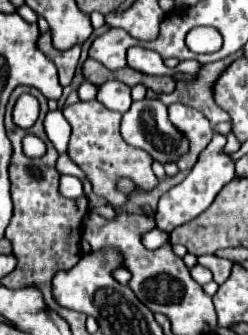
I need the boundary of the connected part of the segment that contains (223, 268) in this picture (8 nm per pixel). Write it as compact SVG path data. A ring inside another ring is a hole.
M204 254L204 256L198 256L198 264L206 266L212 274L214 274L214 282L216 284L224 284L230 276L230 270L232 270L232 262L230 260L224 260L224 258L218 258L214 254Z

